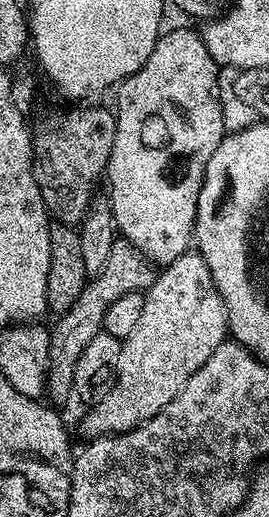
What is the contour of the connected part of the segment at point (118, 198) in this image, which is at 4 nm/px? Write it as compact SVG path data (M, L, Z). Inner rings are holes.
M172 29L161 32L159 39L154 43L154 51L150 51L150 59L142 63L142 67L134 75L130 75L125 81L120 82L116 93L116 105L114 112L116 114L116 134L114 135L114 151L110 151L110 163L106 174L106 185L108 181L107 192L110 194L112 203L112 214L116 220L116 227L119 236L123 240L129 241L139 253L147 257L153 266L163 267L169 265L174 259L178 259L183 253L189 252L190 246L194 241L196 231L196 208L198 207L198 191L204 182L206 175L206 163L210 163L210 155L218 151L218 143L226 135L224 127L224 116L220 106L220 95L217 92L218 86L216 80L220 74L216 60L206 51L206 43L199 32L192 29Z

